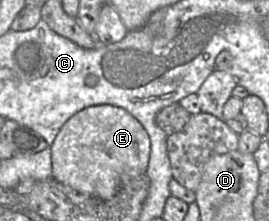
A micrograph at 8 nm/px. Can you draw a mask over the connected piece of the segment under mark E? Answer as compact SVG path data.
M101 104L69 118L52 145L52 178L75 191L103 200L113 198L126 176L146 173L150 139L140 124L121 107Z

